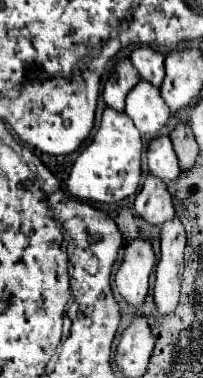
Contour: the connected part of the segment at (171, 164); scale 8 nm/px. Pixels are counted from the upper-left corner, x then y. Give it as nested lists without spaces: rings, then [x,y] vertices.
[[[159,135],[151,139],[149,149],[147,149],[147,161],[149,161],[149,171],[157,177],[161,177],[165,183],[173,181],[179,177],[179,161],[173,151],[169,135]]]

